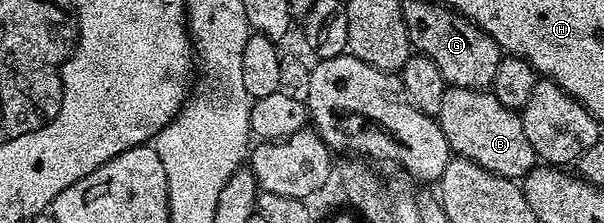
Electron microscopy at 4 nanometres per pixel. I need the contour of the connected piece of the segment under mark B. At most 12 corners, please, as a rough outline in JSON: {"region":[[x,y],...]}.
{"region":[[446,86],[435,118],[454,156],[514,181],[538,166],[520,114]]}

